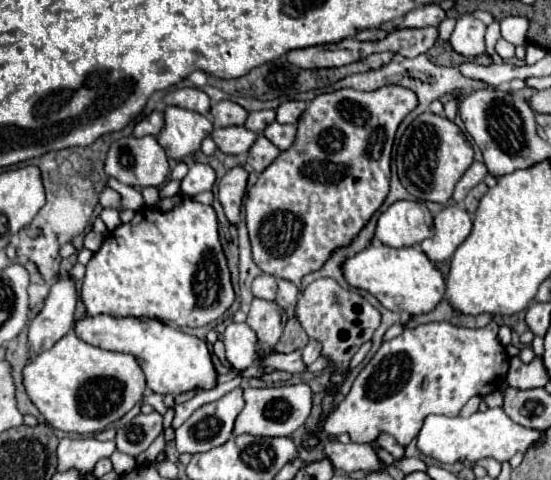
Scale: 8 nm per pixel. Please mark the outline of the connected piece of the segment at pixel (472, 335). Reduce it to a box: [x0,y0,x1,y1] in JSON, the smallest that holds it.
[326,322,508,446]

